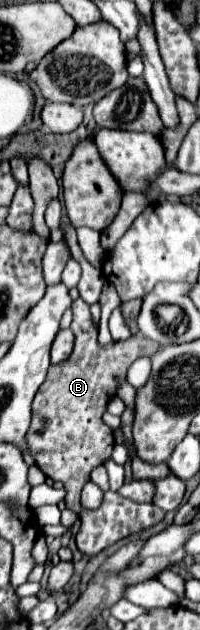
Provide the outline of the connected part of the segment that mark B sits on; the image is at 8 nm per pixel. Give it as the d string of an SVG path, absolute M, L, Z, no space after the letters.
M82 298L72 302L72 314L72 332L76 336L74 352L68 362L50 366L48 378L40 386L32 404L32 424L26 440L38 468L52 480L64 484L66 507L80 514L82 486L90 480L90 472L96 466L110 460L114 450L114 434L102 422L106 404L116 394L118 380L126 378L128 364L140 356L152 356L158 344L138 334L102 348L98 344L98 328L94 326L90 308Z

